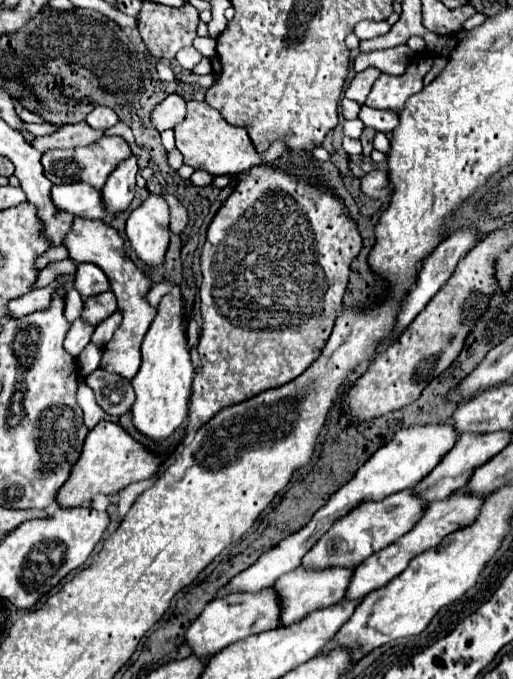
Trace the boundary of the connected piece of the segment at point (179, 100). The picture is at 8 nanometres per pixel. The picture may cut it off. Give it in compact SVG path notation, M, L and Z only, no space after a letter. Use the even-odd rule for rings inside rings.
M177 93L175 95L169 95L165 101L161 101L155 107L153 115L151 115L157 131L173 129L175 125L179 125L185 119L185 115L187 115L187 107L185 105L187 105L185 97L177 95Z

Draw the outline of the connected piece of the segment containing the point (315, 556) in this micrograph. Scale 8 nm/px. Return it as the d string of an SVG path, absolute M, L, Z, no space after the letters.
M403 489L395 495L389 495L383 501L361 503L349 515L339 519L329 529L329 533L325 533L317 541L317 545L303 557L303 565L315 567L315 569L325 569L331 565L355 567L363 563L367 557L371 557L375 551L391 545L401 535L405 535L413 527L413 523L421 519L421 511L425 511L425 507L427 507L427 501L419 499L411 489Z

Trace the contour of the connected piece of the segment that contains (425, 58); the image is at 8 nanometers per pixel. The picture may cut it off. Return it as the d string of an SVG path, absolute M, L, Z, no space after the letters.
M417 55L415 61L407 67L405 75L401 77L389 77L389 93L369 93L365 105L373 109L389 109L399 113L405 105L405 101L423 89L423 77L433 65L433 55Z

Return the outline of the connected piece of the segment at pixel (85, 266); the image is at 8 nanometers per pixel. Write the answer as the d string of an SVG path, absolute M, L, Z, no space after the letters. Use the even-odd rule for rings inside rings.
M81 263L81 265L77 265L73 287L85 299L85 297L93 297L93 295L109 291L109 279L105 277L105 273L99 267L95 267L91 263Z

